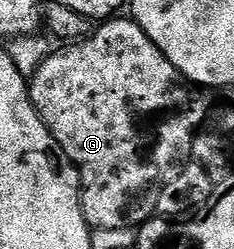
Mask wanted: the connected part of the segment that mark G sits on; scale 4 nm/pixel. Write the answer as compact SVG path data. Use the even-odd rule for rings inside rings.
M110 18L98 23L85 39L66 43L64 46L58 47L61 48L58 52L57 49L50 51L49 56L43 61L41 67L32 75L31 83L29 84L29 97L33 100L33 105L37 113L40 114L41 121L49 127L49 133L57 139L58 146L64 150L65 156L77 167L77 172L81 176L81 209L90 229L140 229L141 225L148 222L148 220L154 219L157 203L159 202L159 194L163 194L167 182L174 180L181 173L182 168L190 163L193 139L201 131L201 125L207 119L205 104L201 101L200 96L202 93L182 76L181 71L165 57L163 50L159 50L159 46L155 46L155 42L151 42L151 38L147 38L147 34L140 28L136 20L132 18L121 19Z

